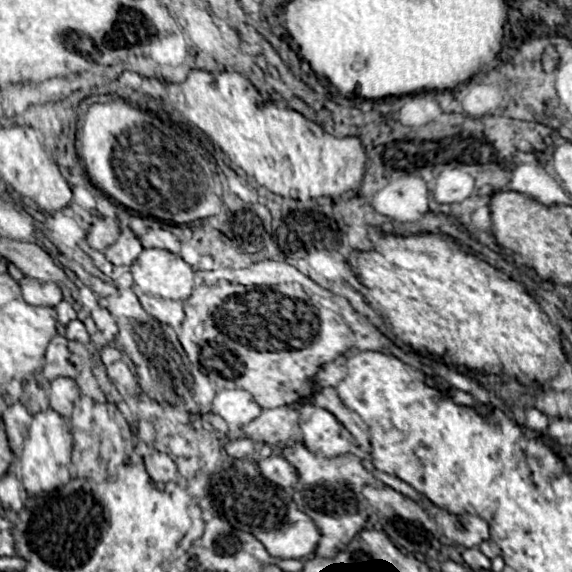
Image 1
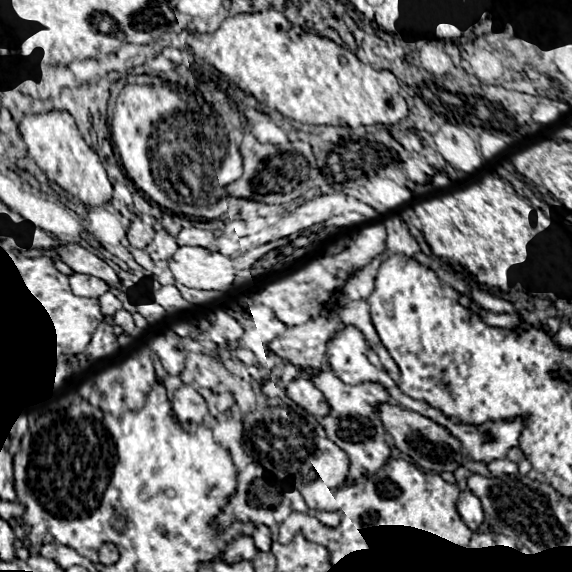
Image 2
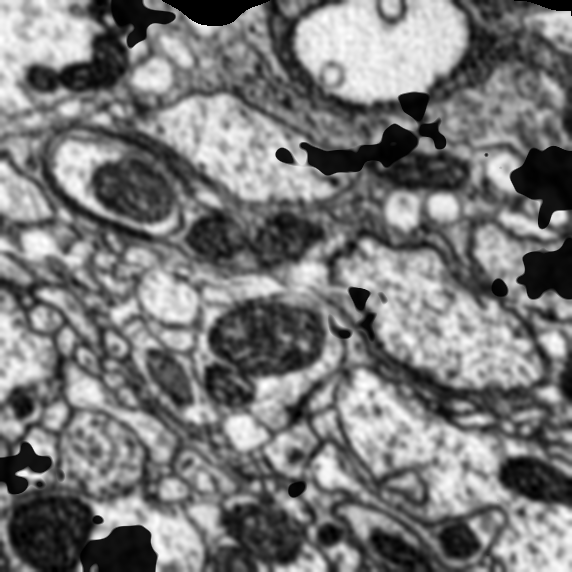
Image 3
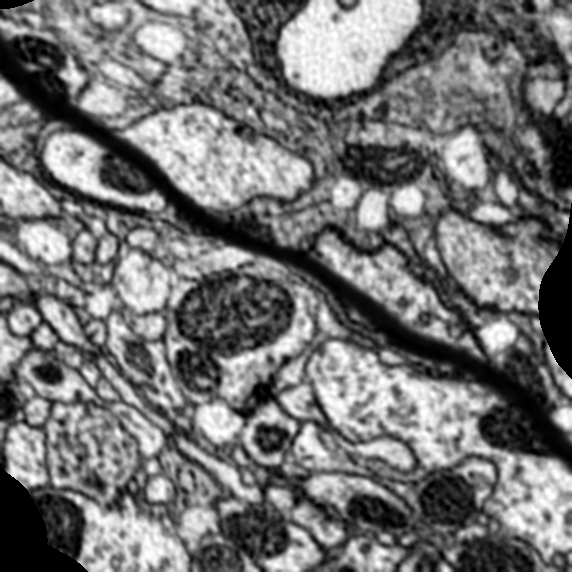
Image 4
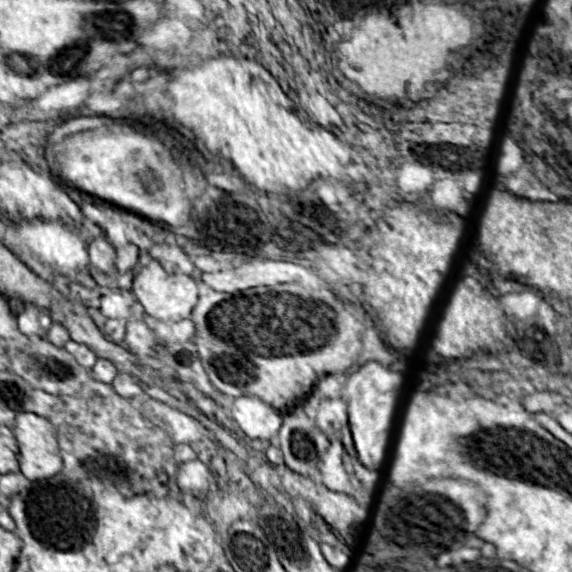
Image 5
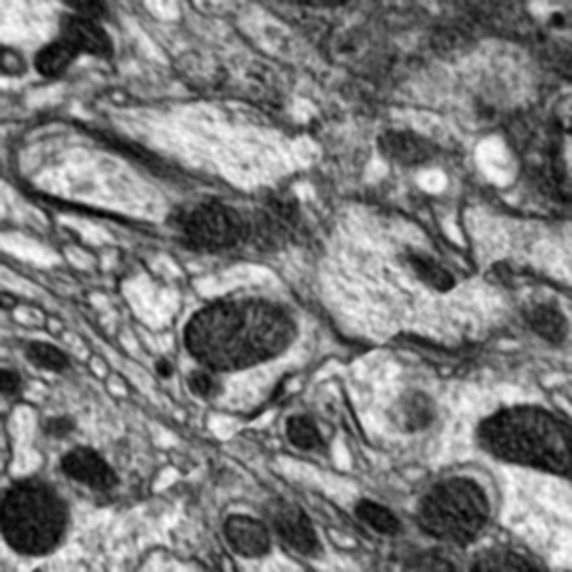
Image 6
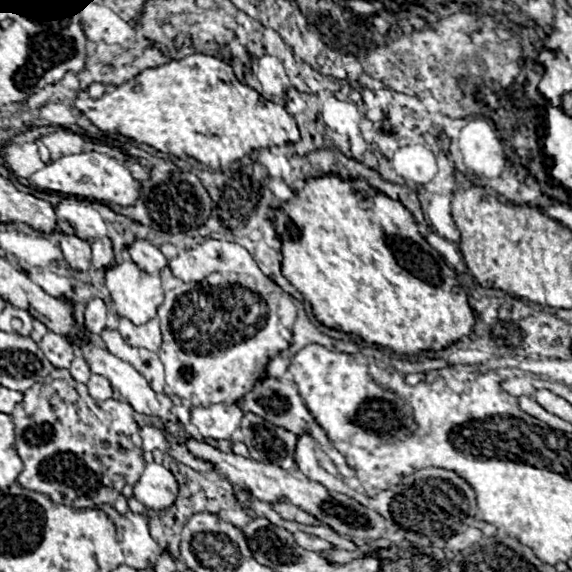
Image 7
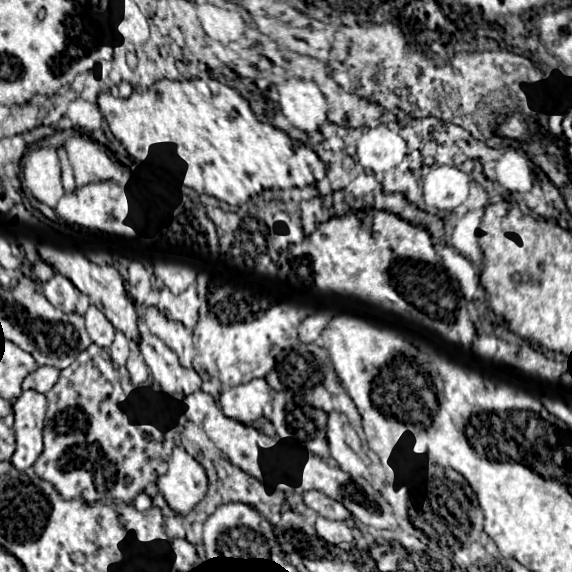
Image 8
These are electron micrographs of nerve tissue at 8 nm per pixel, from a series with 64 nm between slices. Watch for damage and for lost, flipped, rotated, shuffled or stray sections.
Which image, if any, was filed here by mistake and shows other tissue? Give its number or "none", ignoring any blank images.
none

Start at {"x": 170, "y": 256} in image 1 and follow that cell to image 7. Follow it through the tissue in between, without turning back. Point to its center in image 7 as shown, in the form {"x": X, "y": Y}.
{"x": 135, "y": 295}

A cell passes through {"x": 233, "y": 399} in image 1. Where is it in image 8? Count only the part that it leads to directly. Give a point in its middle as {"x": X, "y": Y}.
{"x": 249, "y": 402}

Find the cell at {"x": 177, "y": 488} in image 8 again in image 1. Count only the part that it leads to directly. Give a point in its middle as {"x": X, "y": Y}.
{"x": 158, "y": 466}

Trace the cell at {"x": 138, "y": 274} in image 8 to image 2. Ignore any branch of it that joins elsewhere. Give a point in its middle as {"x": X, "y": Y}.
{"x": 151, "y": 310}

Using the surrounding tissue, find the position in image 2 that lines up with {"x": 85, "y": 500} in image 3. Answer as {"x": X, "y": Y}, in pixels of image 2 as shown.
{"x": 100, "y": 422}

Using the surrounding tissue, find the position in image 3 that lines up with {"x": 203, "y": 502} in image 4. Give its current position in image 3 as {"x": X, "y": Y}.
{"x": 221, "y": 503}

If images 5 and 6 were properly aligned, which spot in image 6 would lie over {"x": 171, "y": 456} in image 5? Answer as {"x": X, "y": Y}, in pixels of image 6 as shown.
{"x": 146, "y": 461}

